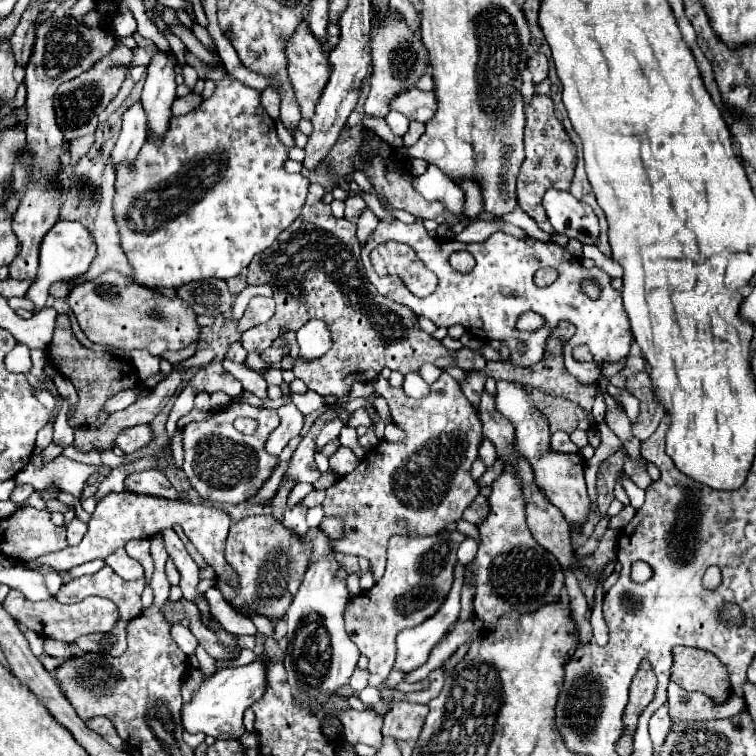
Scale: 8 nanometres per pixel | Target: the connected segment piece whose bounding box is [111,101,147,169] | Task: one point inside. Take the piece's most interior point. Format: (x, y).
(134, 132)

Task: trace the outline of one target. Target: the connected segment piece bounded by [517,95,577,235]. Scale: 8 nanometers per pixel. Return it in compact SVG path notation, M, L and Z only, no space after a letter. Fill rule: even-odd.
M533 95L529 99L523 99L523 107L525 107L525 153L527 153L527 157L517 175L519 205L529 217L533 217L537 221L537 225L545 233L551 235L555 231L545 215L541 199L543 199L543 193L551 187L555 187L555 189L571 187L571 179L573 179L575 165L577 165L577 151L575 151L575 145L569 139L563 123L555 117L553 101L547 95Z

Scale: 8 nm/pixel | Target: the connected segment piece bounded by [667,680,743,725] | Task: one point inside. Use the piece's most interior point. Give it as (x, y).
(683, 706)

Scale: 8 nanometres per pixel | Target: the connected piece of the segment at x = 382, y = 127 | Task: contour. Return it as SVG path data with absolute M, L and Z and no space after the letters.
M363 115L361 123L363 123L363 127L367 127L367 129L375 131L375 133L377 133L377 137L381 137L383 141L387 141L389 145L393 145L393 147L397 147L397 149L399 149L399 147L403 147L403 137L395 135L395 133L389 129L389 125L385 123L385 119Z

